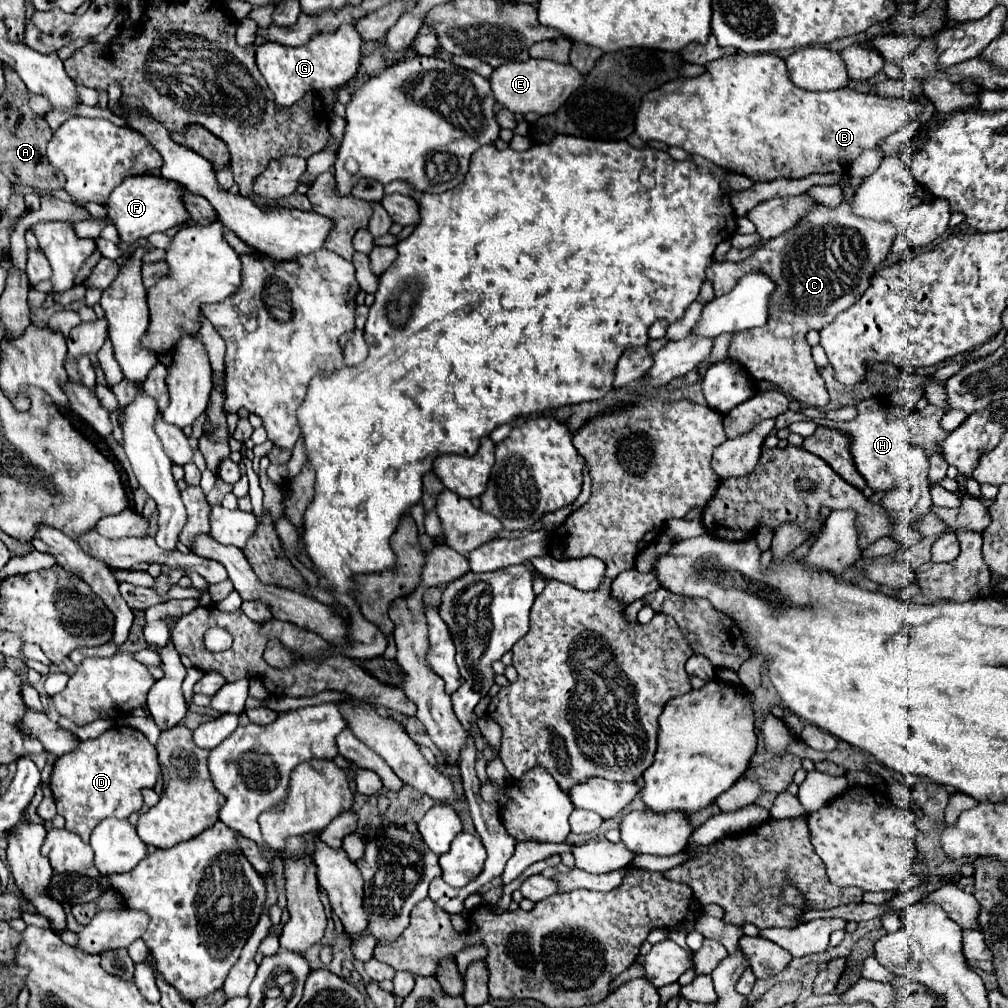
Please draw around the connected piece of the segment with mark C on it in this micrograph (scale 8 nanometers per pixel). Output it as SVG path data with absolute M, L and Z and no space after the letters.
M848 198L836 210L818 204L792 230L768 240L764 248L756 250L744 262L714 262L706 276L716 296L728 294L750 268L752 272L766 274L776 284L768 304L768 322L762 328L736 332L728 356L744 364L756 380L780 386L798 402L816 408L826 406L826 384L812 360L806 334L810 330L822 330L840 310L850 308L864 294L876 266L888 256L894 238L896 228L892 224L852 216Z

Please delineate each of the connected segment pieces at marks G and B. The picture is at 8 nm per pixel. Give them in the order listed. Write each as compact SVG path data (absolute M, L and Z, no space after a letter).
M342 24L334 32L320 32L312 36L304 46L282 46L276 42L264 42L256 46L256 64L276 96L276 104L292 106L308 90L328 90L344 86L360 66L362 38L352 24Z
M732 54L732 56L722 56L714 62L710 62L708 66L704 66L706 72L694 78L678 78L672 82L662 84L656 90L650 90L648 94L644 94L642 104L636 112L636 134L640 136L640 140L660 140L668 146L678 146L684 148L688 154L700 154L706 160L736 172L736 174L744 174L748 176L752 182L766 182L766 180L776 180L776 178L806 178L810 174L842 174L848 170L848 166L864 152L874 148L878 142L882 142L888 134L898 132L910 118L914 118L922 106L920 102L912 102L912 100L898 100L898 98L882 98L882 96L872 96L872 94L862 94L856 92L852 88L840 88L840 90L832 90L832 92L808 92L802 90L798 86L792 84L788 68L784 58L778 58L774 54Z

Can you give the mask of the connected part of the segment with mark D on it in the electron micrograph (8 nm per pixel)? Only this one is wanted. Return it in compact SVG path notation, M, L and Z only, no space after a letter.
M110 728L96 740L86 740L72 754L56 760L50 778L58 814L66 820L66 830L90 840L94 826L104 818L128 818L142 808L142 788L152 788L158 778L158 758L148 738L134 728Z

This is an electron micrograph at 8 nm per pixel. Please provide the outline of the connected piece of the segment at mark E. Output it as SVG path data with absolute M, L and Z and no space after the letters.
M528 60L528 62L508 62L496 68L490 76L492 94L506 110L514 114L552 114L556 112L568 96L584 84L584 76L570 64L556 64L552 60Z

